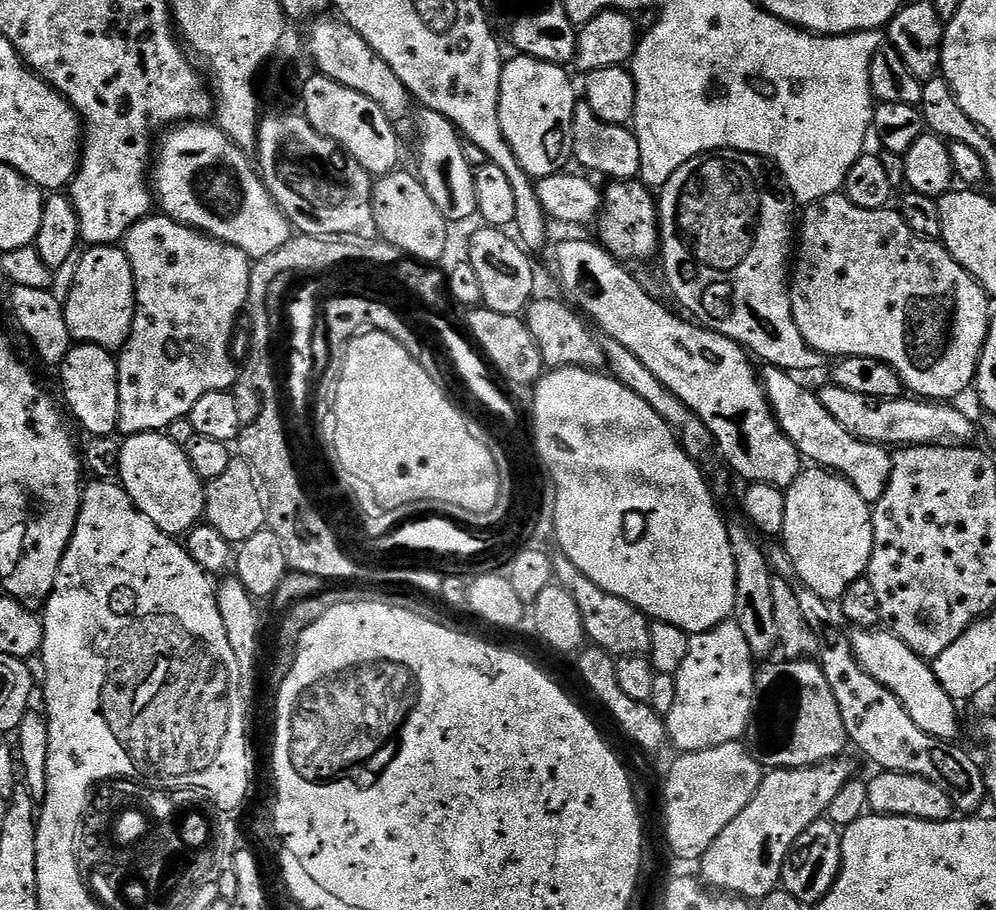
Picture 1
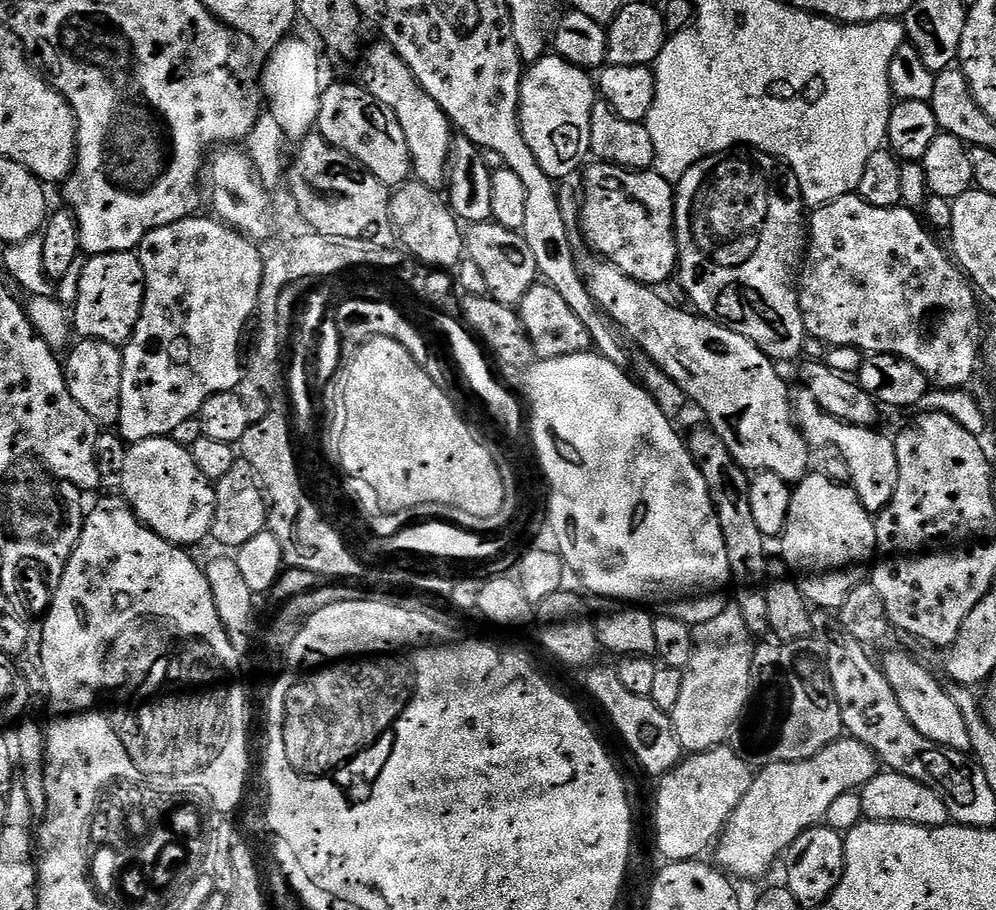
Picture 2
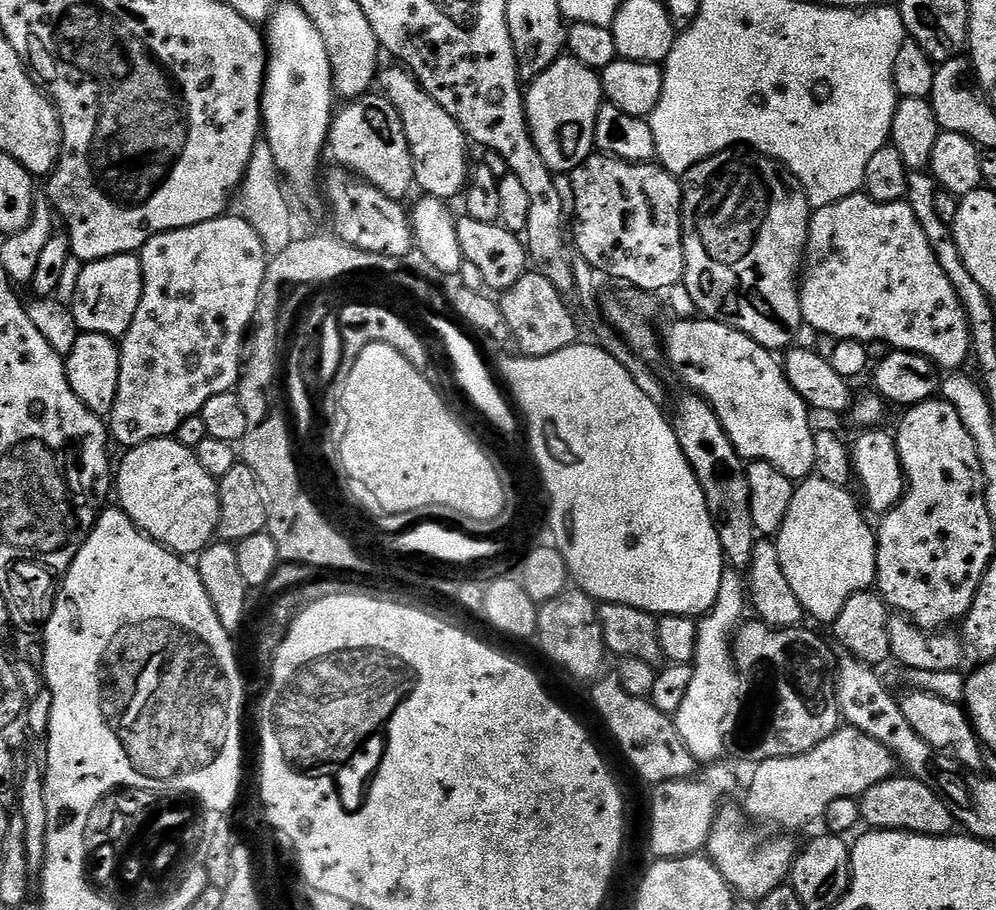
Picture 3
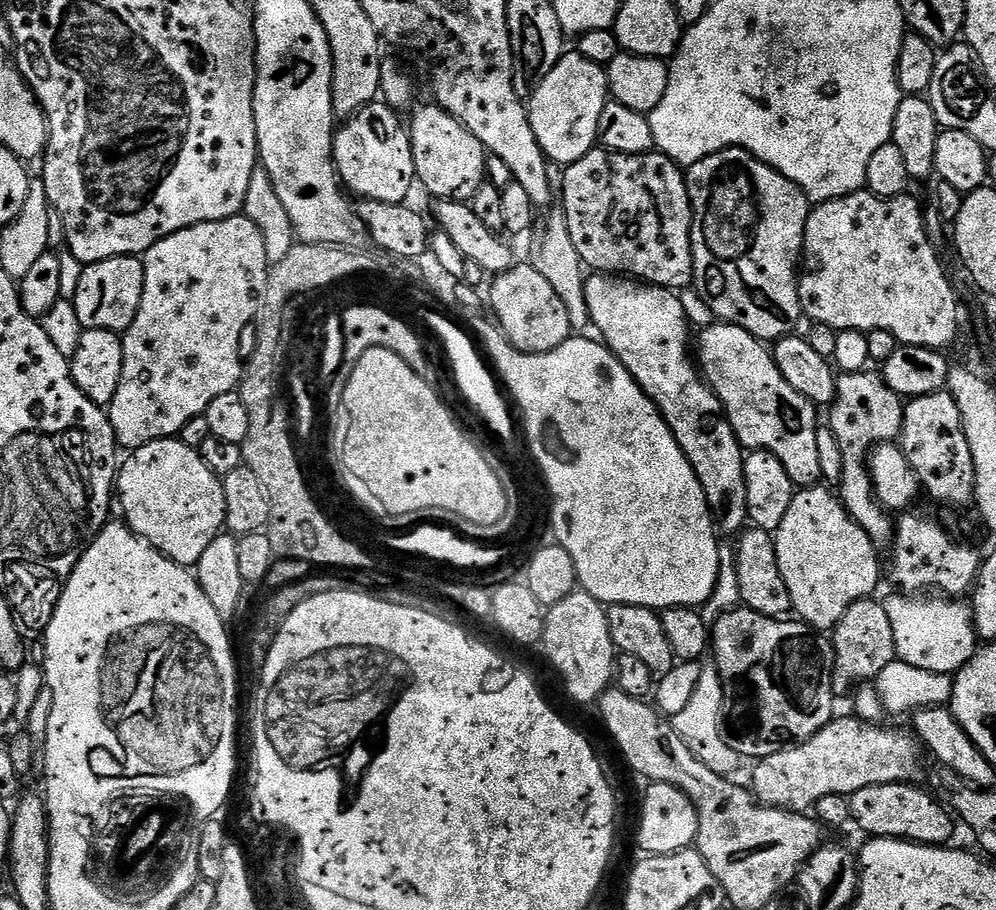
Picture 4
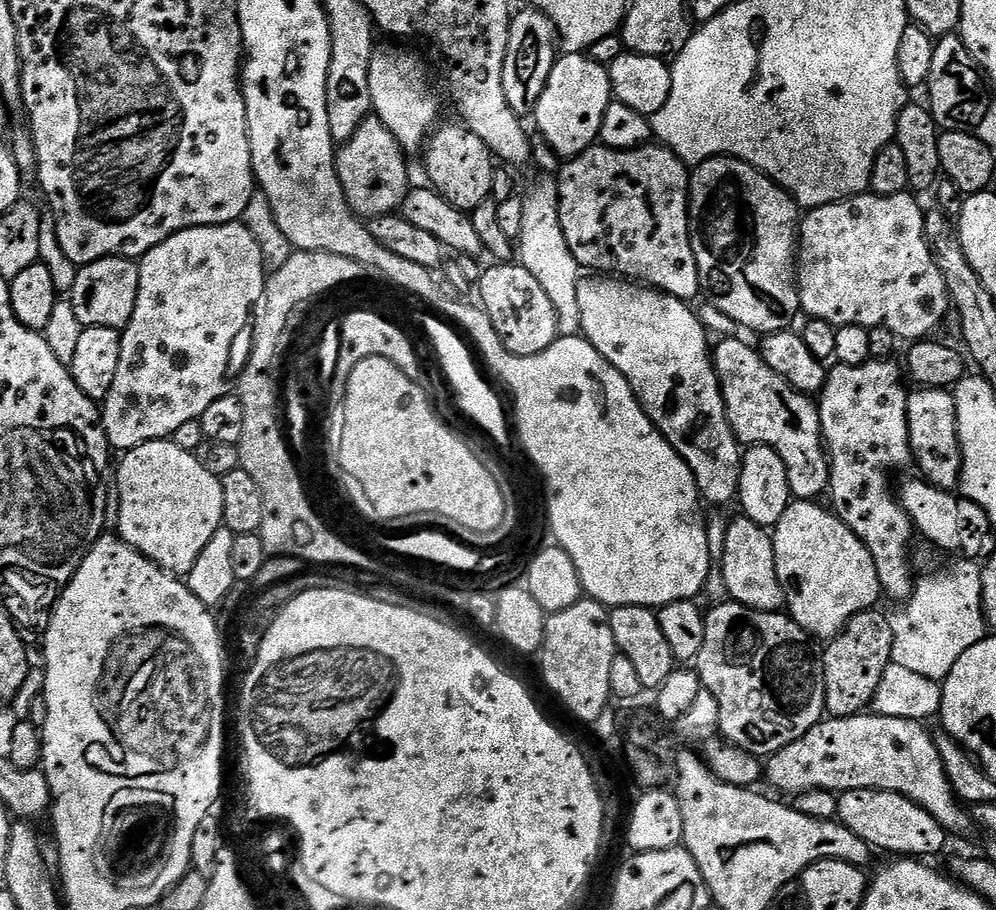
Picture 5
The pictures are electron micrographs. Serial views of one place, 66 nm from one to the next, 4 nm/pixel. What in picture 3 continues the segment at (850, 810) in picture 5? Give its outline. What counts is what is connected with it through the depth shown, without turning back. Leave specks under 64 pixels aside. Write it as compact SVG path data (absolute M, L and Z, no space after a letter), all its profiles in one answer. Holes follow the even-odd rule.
M897 774L891 780L878 782L878 786L870 786L870 790L859 797L859 801L861 821L872 830L912 832L916 836L944 838L958 824L946 802L939 798L935 790L908 774Z

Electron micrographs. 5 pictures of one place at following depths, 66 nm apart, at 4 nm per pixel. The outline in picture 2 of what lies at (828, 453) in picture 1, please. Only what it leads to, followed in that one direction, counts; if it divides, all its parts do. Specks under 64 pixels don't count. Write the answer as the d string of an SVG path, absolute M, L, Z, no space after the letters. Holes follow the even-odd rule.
M800 390L794 396L794 415L796 424L804 433L806 442L813 449L836 448L838 455L844 459L848 467L847 479L851 487L860 495L862 506L867 512L878 514L894 498L894 490L898 486L898 458L896 442L891 435L883 436L875 427L863 428L857 424L847 424L822 410L814 396Z

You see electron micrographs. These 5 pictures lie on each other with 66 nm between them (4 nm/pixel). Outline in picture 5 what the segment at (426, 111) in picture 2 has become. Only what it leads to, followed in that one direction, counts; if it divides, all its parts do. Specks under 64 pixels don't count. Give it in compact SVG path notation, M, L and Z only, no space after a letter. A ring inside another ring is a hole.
M463 123L448 124L437 127L429 135L426 147L423 149L424 172L428 175L427 183L446 202L450 202L458 210L471 214L475 208L482 206L482 202L490 199L494 186L494 174L498 167L492 152L469 128Z

